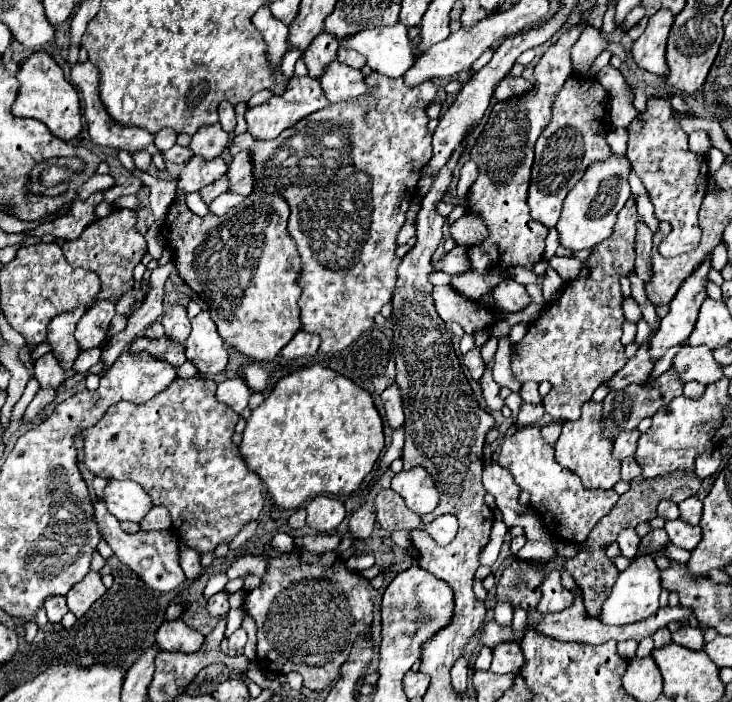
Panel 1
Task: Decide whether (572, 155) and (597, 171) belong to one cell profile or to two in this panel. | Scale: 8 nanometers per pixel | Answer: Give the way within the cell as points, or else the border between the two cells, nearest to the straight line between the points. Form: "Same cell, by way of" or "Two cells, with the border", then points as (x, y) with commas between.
Two cells, with the border (555, 227), (561, 214), (565, 195), (568, 195), (568, 192), (582, 178), (589, 163), (605, 160), (611, 156), (611, 153)

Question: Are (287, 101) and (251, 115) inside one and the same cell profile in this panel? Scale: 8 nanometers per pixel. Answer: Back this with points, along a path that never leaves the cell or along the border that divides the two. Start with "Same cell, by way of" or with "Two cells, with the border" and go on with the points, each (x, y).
Same cell, by way of (272, 116)

